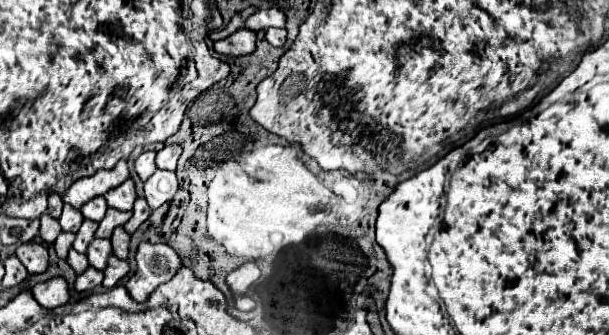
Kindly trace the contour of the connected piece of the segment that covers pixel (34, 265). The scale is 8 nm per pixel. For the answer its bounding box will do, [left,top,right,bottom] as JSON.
[16,244,48,274]

